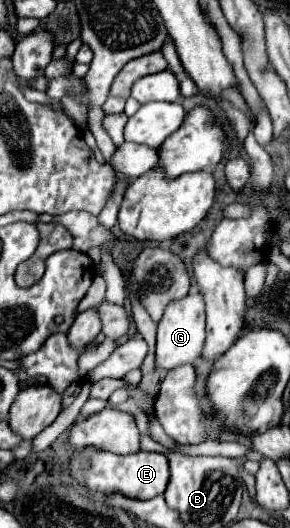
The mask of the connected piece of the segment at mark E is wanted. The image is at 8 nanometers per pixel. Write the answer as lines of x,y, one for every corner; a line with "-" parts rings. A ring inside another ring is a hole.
87,449
71,461
71,475
95,493
119,491
133,499
153,499
157,495
163,495
167,489
169,461
163,453
139,451
139,453
131,453
131,455
115,455
115,453
107,453
107,451

